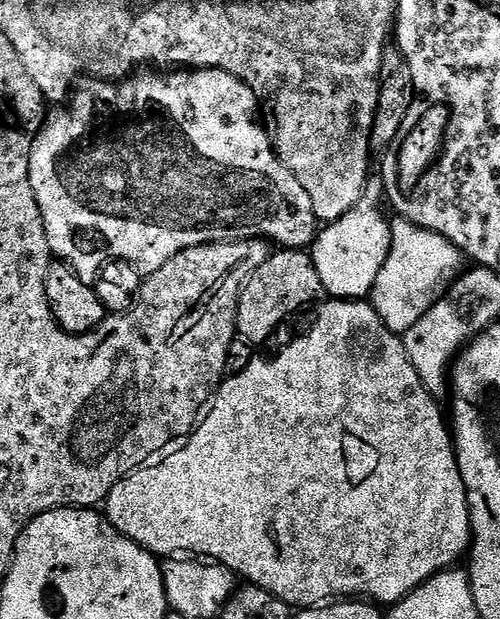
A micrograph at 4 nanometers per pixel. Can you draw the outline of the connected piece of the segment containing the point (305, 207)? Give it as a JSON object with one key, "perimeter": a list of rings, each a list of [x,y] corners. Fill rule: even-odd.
{"perimeter":[[[193,69],[191,72],[169,73],[172,74],[169,78],[163,78],[160,74],[163,73],[136,72],[120,81],[85,77],[83,80],[75,83],[74,89],[70,94],[70,101],[67,103],[67,106],[69,105],[68,110],[60,110],[64,108],[53,109],[56,111],[54,111],[53,114],[51,111],[51,113],[45,117],[43,126],[40,127],[38,133],[32,138],[32,151],[30,152],[30,188],[34,188],[34,196],[38,200],[38,208],[42,212],[46,236],[48,237],[48,243],[50,244],[53,255],[71,266],[72,271],[74,271],[83,282],[92,284],[95,283],[96,278],[100,275],[100,269],[105,266],[107,262],[133,262],[145,275],[150,275],[154,272],[158,272],[158,268],[162,268],[162,264],[174,260],[174,256],[178,256],[178,252],[182,252],[186,248],[210,244],[211,242],[245,242],[251,238],[259,238],[261,240],[271,240],[273,243],[276,241],[277,243],[275,245],[277,247],[287,248],[289,250],[304,250],[305,248],[311,247],[313,243],[315,243],[318,235],[318,219],[314,212],[314,204],[310,204],[310,196],[306,196],[306,188],[302,188],[302,184],[298,184],[298,180],[280,162],[280,158],[276,154],[273,135],[270,133],[265,119],[264,122],[260,119],[260,114],[262,115],[262,103],[260,99],[257,98],[254,91],[242,80],[230,76],[230,72],[226,72],[225,70]]]}

